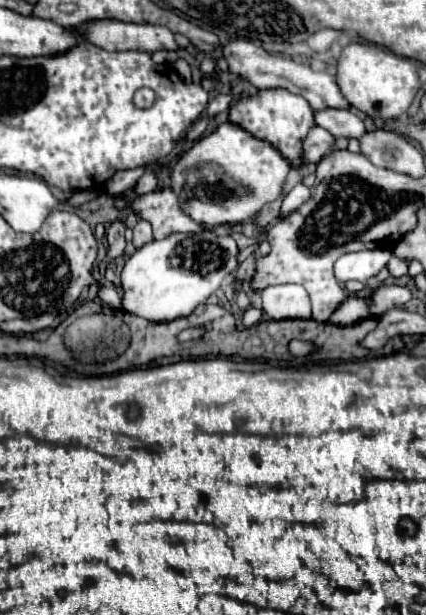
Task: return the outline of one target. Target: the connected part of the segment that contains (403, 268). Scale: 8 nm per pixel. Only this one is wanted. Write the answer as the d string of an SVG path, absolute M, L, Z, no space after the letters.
M392 254L390 262L388 262L388 270L390 270L390 274L394 278L400 278L400 276L404 276L408 272L408 264L410 264L408 260L402 260L402 258L398 258L398 256Z

